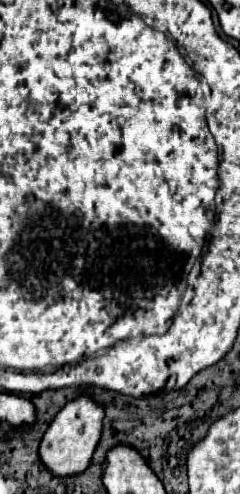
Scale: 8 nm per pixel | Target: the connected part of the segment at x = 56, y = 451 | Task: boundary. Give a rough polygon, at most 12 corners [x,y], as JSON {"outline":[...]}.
{"outline":[[70,400],[48,426],[40,458],[56,476],[88,468],[104,408]]}

